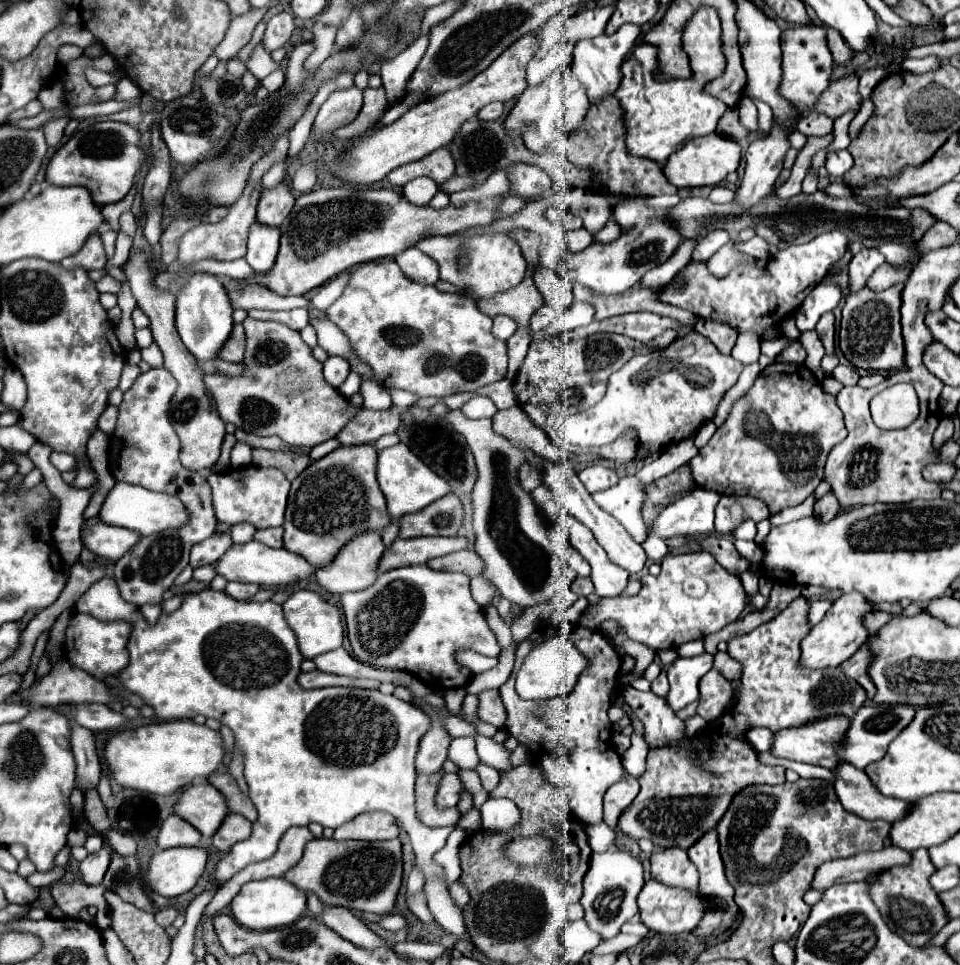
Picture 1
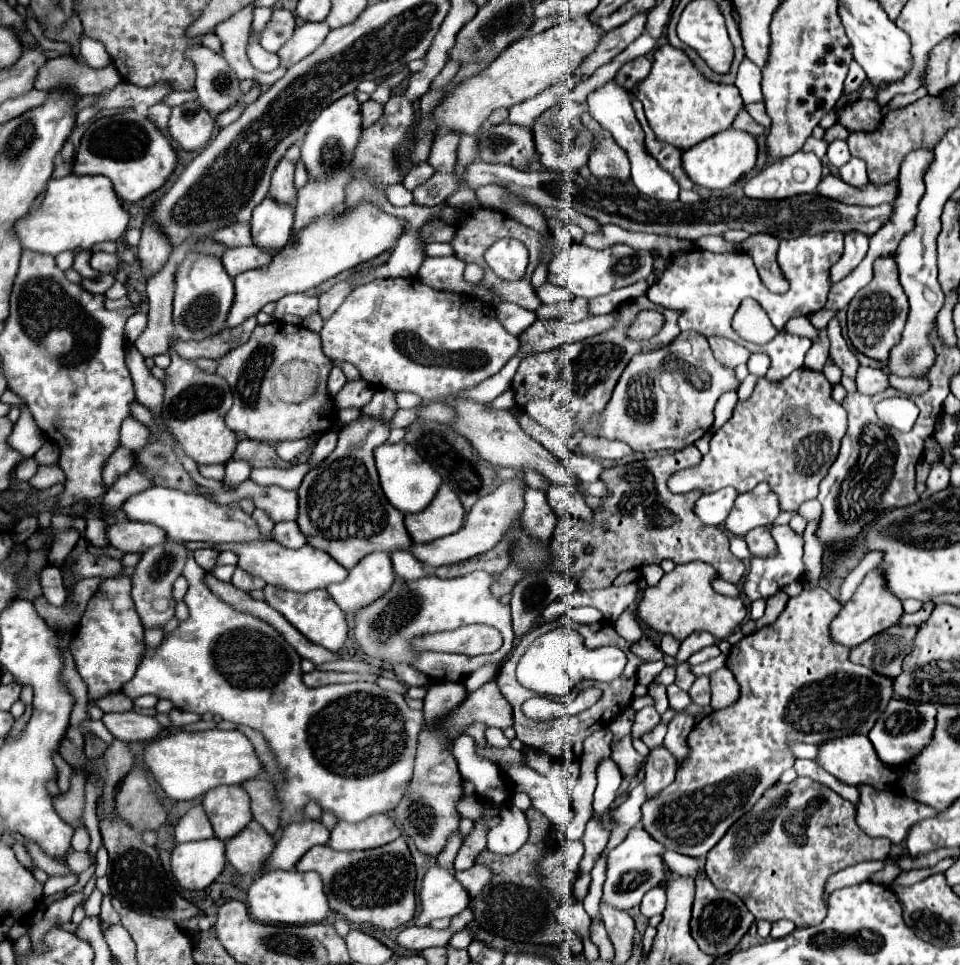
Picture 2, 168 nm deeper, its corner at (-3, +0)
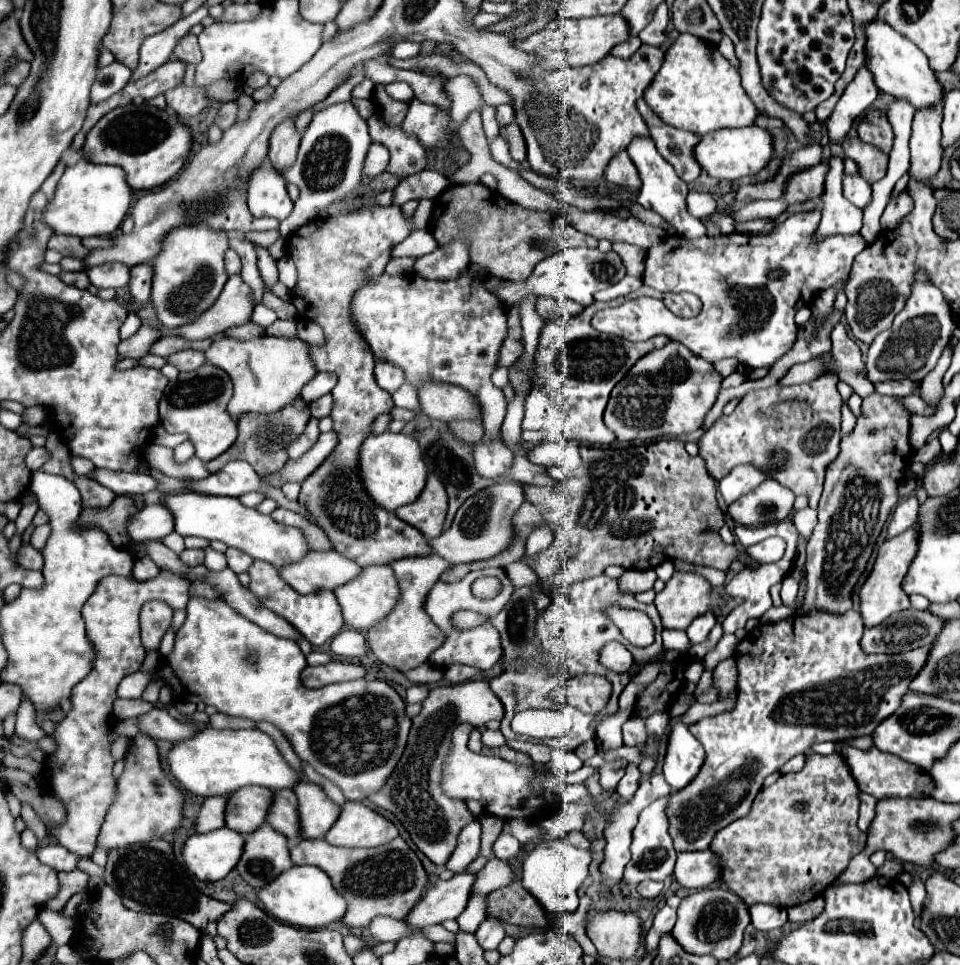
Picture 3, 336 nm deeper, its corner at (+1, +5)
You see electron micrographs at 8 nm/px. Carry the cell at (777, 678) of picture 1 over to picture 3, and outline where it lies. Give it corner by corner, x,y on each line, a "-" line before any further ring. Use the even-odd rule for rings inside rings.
814,611
810,615
792,615
792,617
786,617
778,623
768,623
768,625
758,625
754,631
748,633
748,637
738,645
736,649
736,659
738,659
738,703
734,707
732,713
724,713
724,715
716,715
716,717
710,717
710,719
702,719
698,721
696,725
690,727
690,733
704,745
706,749
706,763
702,765
702,771
698,773
698,779
694,779
694,783
690,783
690,787
686,787
686,791
678,791
678,793
672,793
670,795
670,807
668,807
668,815
670,815
670,835
674,839
674,849
676,851
702,851
702,849
708,849
714,835
730,825
734,819
746,815
752,807
752,801
754,797
758,795
758,791
762,789
762,783
764,779
774,773
774,771
780,771
782,765
786,761
790,761
794,755
800,755
800,753
808,753
812,749
814,743
820,743
820,741
842,741
842,739
854,739
854,737
862,737
862,735
872,735
874,733
874,727
878,727
882,723
882,719
894,715
898,711
898,707
902,705
902,699
904,695
910,691
908,685
910,681
924,669
928,657
930,657
930,645
926,647
920,647
920,649
912,649
912,651
906,651
906,653
896,653
896,655
864,655
864,651
860,649
860,639
862,639
862,633
864,633
864,623
862,623
862,615
860,611
848,611
846,615
830,615
826,611

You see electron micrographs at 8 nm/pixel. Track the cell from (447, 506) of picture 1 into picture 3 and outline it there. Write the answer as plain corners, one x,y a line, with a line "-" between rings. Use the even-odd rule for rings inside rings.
428,475
424,491
418,495
414,503
396,509
396,515
408,525
422,531
428,539
434,539
442,533
442,525
446,519
448,499
442,481
436,475

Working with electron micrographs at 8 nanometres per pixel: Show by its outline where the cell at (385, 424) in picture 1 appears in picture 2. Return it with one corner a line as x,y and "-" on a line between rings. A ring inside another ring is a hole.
378,390
372,396
372,400
360,410
362,416
380,418
380,420
386,420
386,422
392,422
396,412
398,412
398,404
394,400
394,392
390,392
390,390

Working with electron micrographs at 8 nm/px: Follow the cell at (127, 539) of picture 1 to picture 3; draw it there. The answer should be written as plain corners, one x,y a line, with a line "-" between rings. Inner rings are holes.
162,503
146,505
128,523
128,533
134,543
142,543
148,539
162,539
172,531
174,531
174,517

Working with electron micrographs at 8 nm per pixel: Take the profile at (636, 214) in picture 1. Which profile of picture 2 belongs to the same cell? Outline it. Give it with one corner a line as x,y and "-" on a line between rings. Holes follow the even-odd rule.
570,244
566,250
558,252
548,266
548,282
566,288
572,296
580,298
596,298
604,296
612,290
626,288
640,280
646,280
652,272
652,252
650,250
634,250
626,244
616,244
604,250
594,250
586,244

